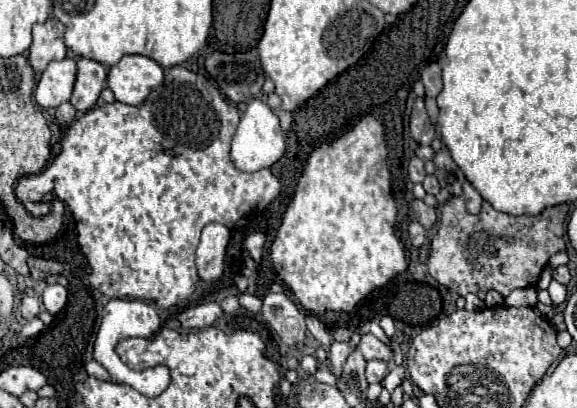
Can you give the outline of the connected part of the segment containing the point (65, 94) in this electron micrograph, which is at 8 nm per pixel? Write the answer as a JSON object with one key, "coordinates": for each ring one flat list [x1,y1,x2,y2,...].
{"coordinates":[[64,58,60,62,50,62,42,72,38,86,36,86,36,102,44,110,56,108,62,102,70,100,72,86,76,80,76,60]]}

